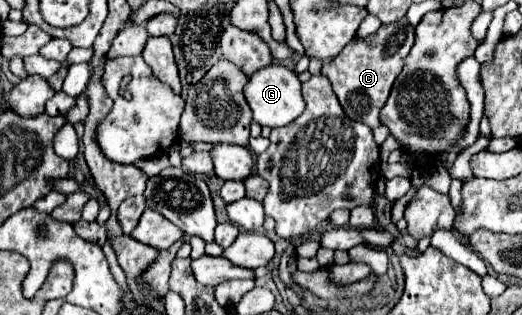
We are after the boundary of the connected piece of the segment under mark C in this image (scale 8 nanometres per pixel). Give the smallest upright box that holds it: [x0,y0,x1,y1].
[321,18,415,128]

